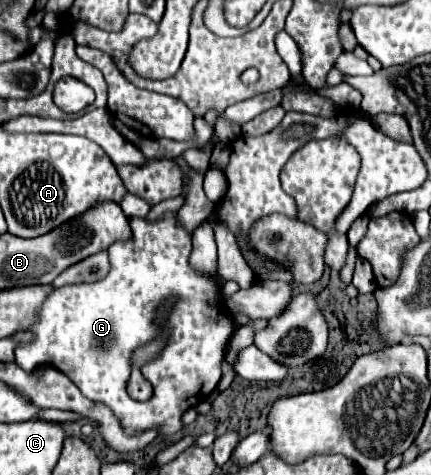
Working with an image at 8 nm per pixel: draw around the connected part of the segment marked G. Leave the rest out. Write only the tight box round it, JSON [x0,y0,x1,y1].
[17,212,235,434]

